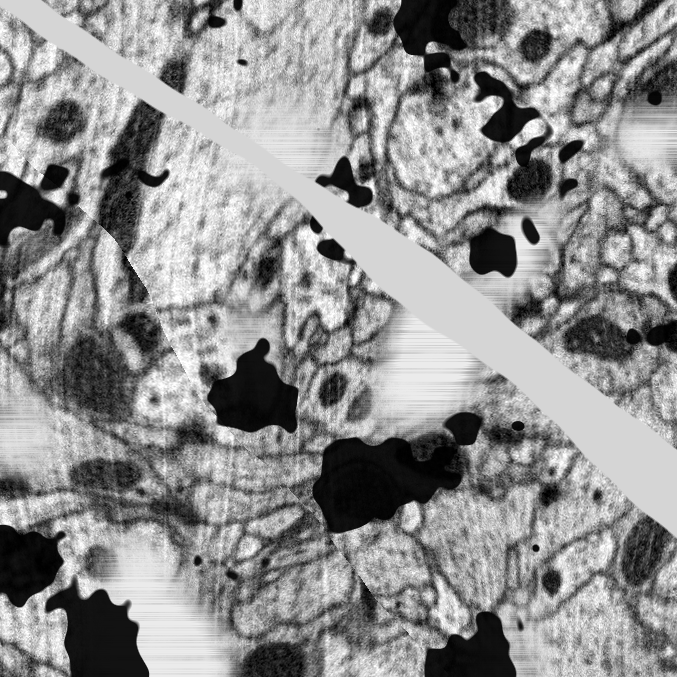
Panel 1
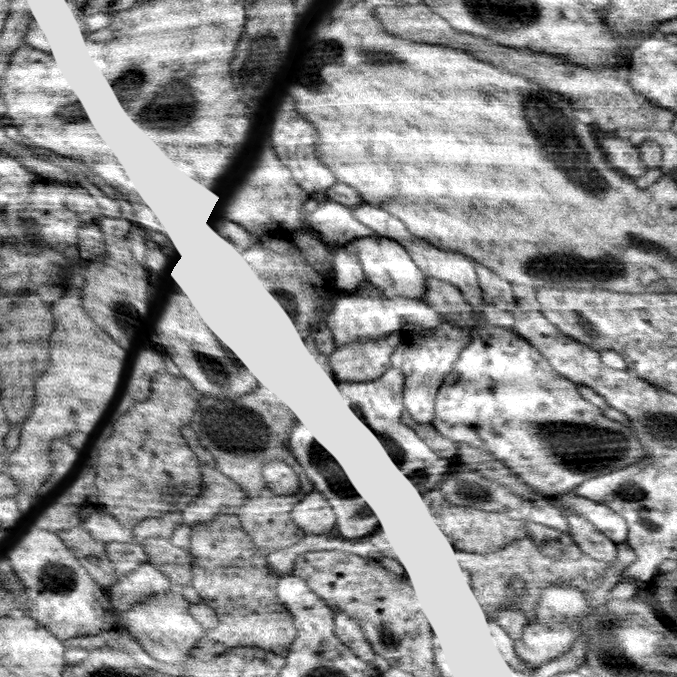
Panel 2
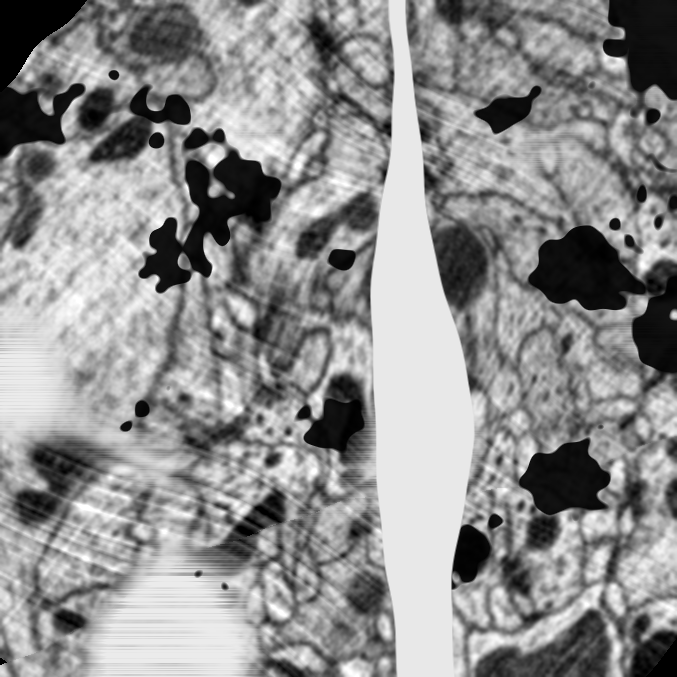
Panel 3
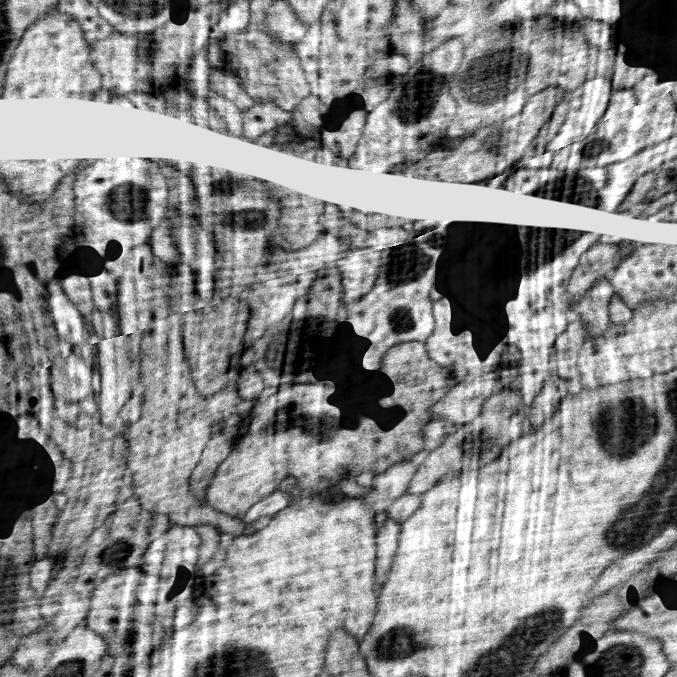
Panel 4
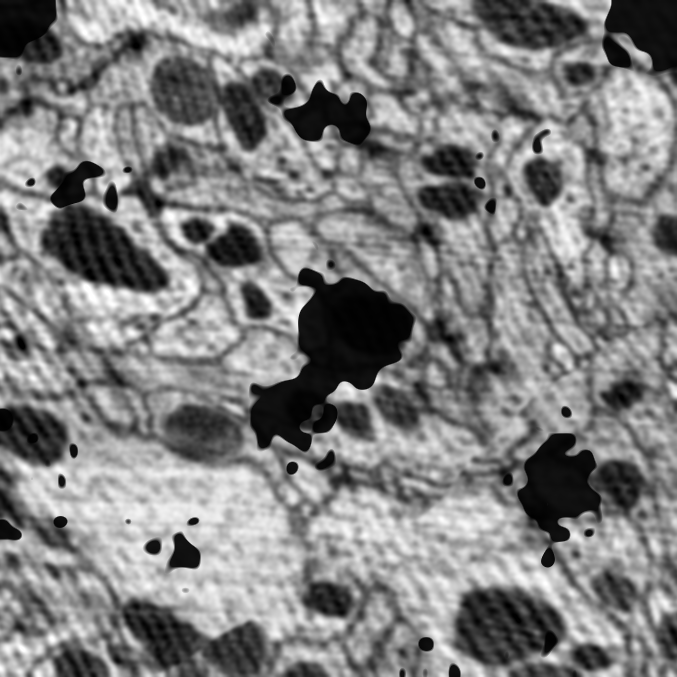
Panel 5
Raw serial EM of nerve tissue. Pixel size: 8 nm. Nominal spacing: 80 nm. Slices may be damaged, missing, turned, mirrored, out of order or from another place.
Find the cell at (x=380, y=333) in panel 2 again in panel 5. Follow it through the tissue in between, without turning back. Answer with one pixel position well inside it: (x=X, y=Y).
(x=264, y=297)

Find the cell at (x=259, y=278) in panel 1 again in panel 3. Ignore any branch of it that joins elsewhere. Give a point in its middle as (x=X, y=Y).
(x=218, y=252)

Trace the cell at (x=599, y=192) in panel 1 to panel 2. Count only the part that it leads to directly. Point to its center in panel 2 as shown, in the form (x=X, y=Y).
(x=392, y=616)

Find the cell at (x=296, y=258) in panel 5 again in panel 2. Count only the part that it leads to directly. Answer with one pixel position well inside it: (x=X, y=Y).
(x=312, y=515)

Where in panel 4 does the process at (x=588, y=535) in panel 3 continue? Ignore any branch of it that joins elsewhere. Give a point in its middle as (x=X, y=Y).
(x=284, y=26)

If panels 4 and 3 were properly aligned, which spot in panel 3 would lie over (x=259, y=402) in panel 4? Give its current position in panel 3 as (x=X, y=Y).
(x=436, y=200)

